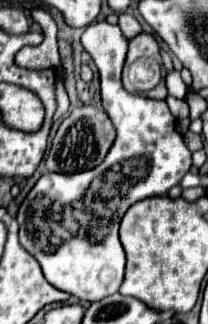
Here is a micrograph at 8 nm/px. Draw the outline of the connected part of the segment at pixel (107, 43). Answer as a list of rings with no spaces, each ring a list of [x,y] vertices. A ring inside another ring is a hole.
[[[94,22],[86,26],[82,34],[82,46],[92,56],[100,72],[102,104],[118,132],[116,140],[106,160],[94,170],[72,176],[52,172],[44,174],[22,202],[16,220],[20,224],[20,242],[38,260],[44,278],[54,288],[64,290],[78,300],[98,302],[118,292],[124,278],[126,255],[118,240],[122,216],[134,202],[152,196],[164,196],[172,186],[180,184],[192,166],[192,152],[186,148],[182,134],[176,132],[176,118],[168,110],[166,102],[130,94],[122,86],[122,66],[128,52],[128,38],[118,26],[108,22]],[[90,188],[94,192],[90,198],[86,198],[86,214],[90,214],[86,216],[90,220],[88,240],[86,236],[66,232],[62,222],[58,222],[56,210],[72,210],[72,206],[78,204],[78,200]]]

